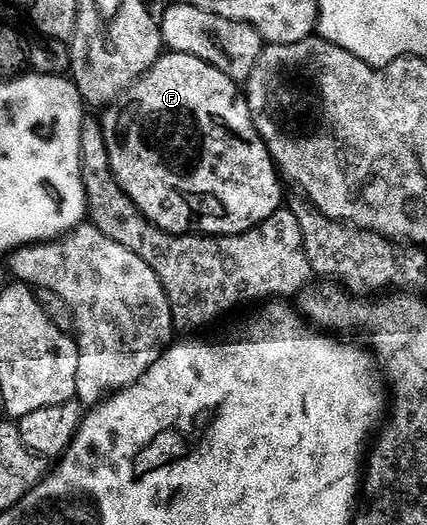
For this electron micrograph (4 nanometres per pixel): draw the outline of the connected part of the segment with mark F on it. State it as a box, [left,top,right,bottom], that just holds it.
[101,51,284,237]

